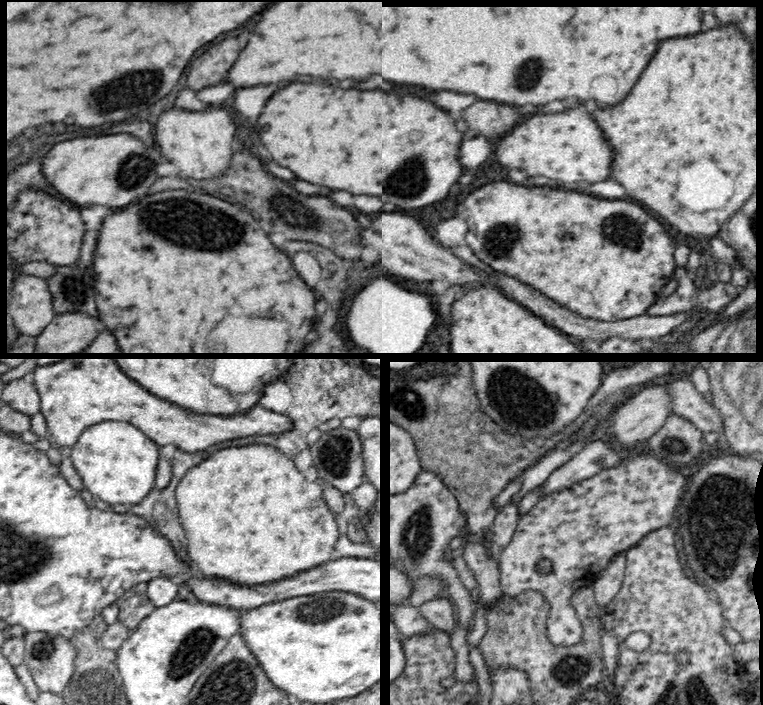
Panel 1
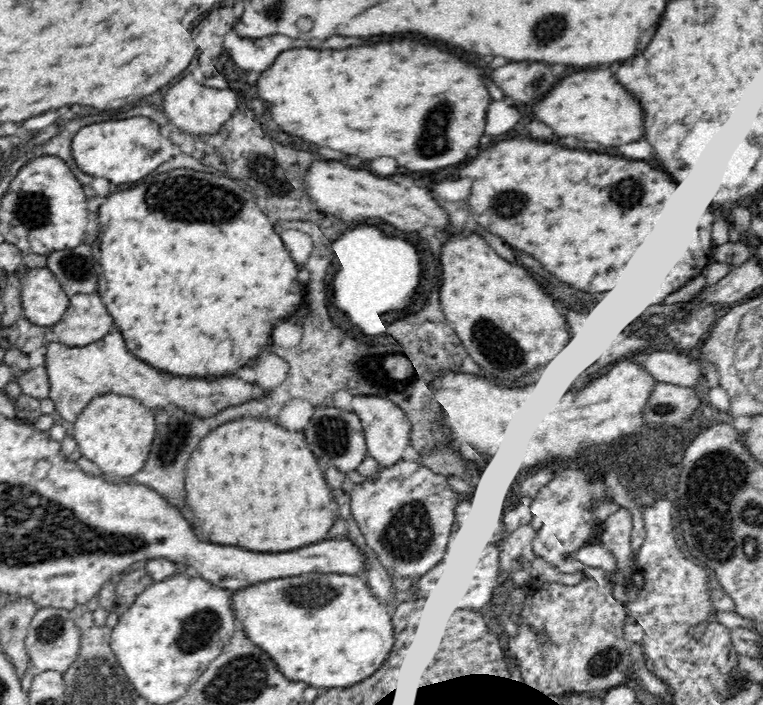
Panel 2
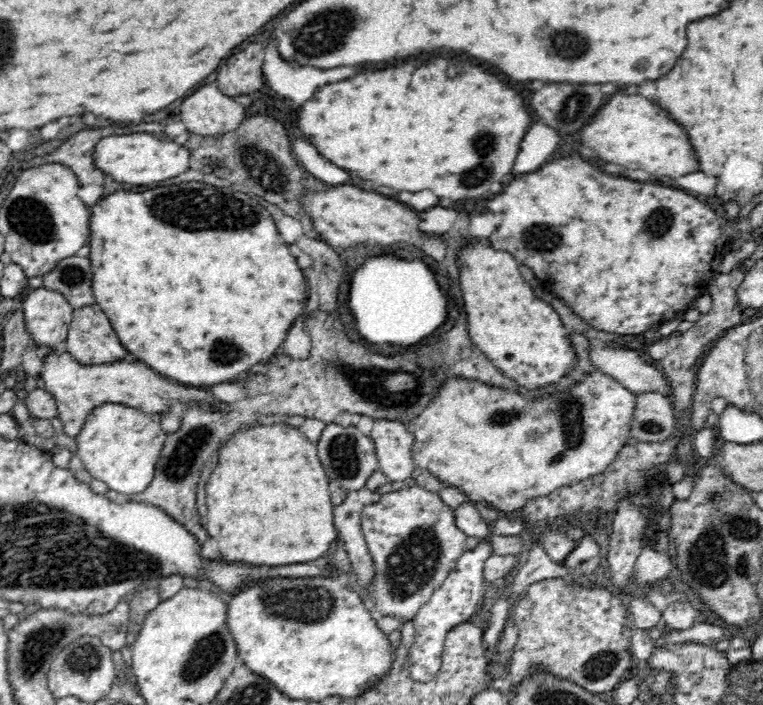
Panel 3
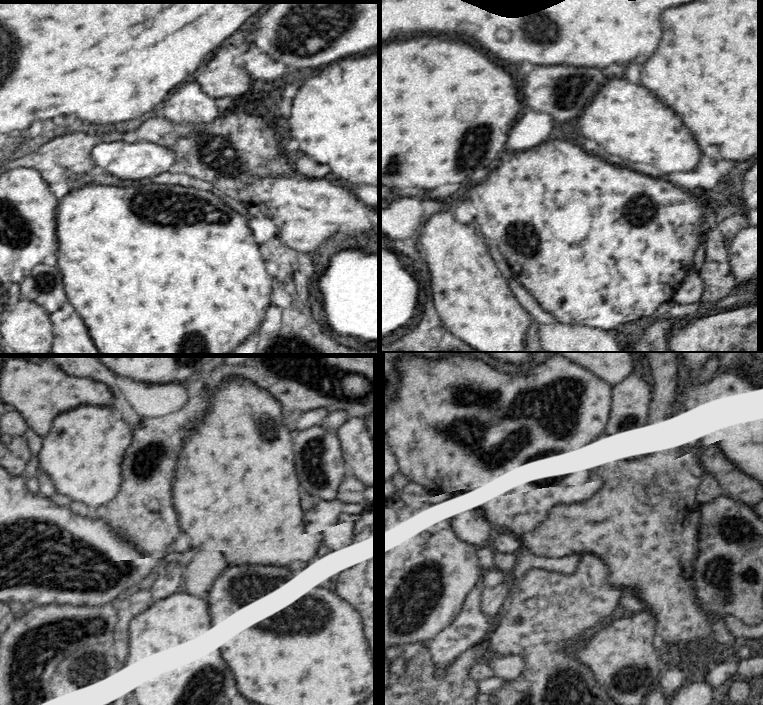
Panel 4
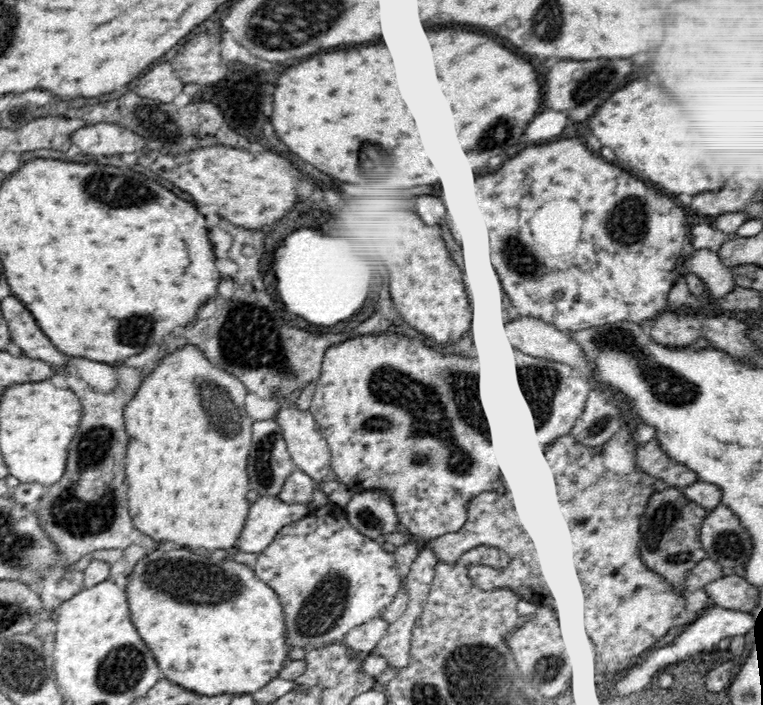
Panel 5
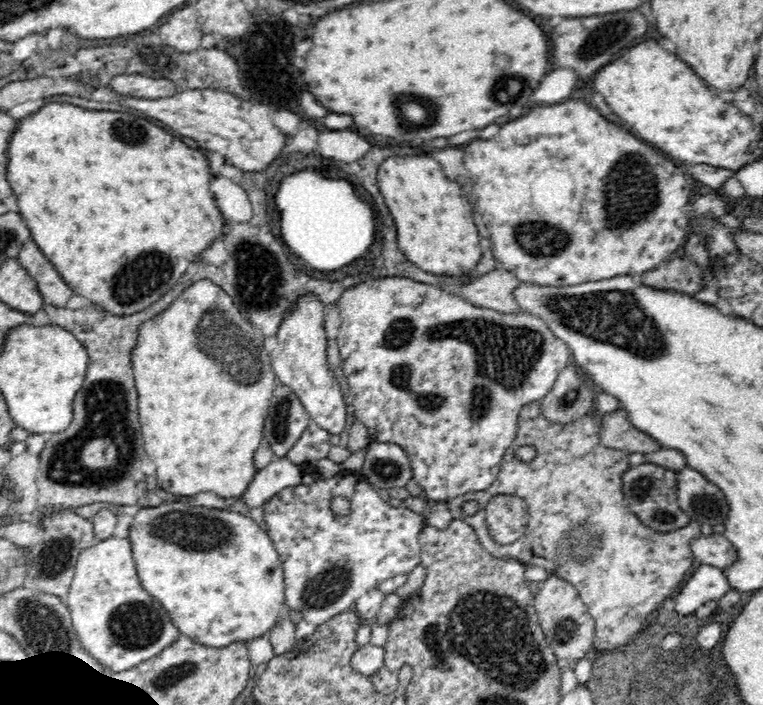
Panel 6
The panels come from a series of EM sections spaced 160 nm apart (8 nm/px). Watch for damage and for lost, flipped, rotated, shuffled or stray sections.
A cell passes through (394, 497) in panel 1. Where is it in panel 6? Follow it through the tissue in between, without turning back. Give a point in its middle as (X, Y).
(329, 562)

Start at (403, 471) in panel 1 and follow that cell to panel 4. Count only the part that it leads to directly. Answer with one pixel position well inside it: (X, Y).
(363, 462)

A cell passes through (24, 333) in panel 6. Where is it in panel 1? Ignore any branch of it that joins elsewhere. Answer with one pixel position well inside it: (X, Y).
(115, 461)

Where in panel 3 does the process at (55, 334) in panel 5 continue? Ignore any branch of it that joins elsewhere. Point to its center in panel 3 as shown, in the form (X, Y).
(199, 285)

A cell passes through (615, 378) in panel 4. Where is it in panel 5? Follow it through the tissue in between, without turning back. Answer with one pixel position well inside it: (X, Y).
(536, 339)

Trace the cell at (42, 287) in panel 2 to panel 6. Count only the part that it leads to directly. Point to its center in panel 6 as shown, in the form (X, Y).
(15, 287)

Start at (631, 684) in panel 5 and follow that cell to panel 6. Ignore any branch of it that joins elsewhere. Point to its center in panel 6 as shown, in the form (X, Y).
(708, 583)

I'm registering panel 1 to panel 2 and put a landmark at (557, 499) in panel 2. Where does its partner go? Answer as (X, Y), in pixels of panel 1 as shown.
(542, 524)

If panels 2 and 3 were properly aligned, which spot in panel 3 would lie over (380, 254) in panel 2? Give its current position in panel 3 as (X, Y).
(420, 292)

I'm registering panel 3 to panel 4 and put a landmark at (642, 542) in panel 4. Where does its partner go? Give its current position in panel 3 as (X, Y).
(619, 526)

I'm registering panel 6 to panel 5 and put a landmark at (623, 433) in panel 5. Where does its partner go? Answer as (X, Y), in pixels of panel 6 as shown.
(611, 401)

